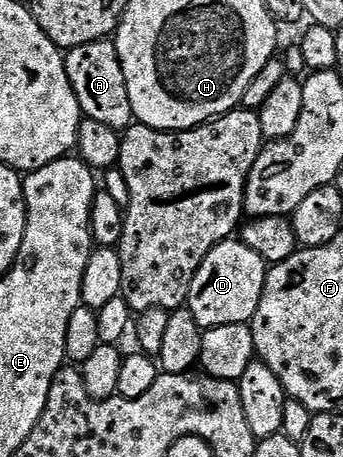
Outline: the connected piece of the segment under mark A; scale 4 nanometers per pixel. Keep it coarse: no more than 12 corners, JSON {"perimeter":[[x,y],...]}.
{"perimeter":[[115,42],[66,50],[67,78],[84,117],[132,124]]}

